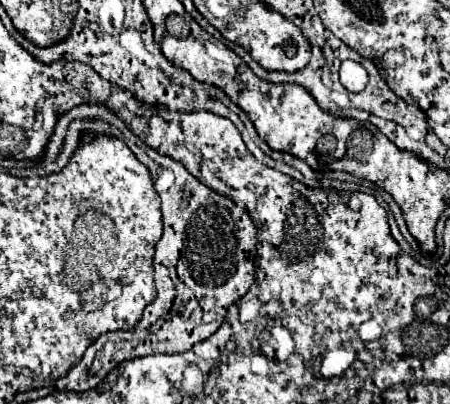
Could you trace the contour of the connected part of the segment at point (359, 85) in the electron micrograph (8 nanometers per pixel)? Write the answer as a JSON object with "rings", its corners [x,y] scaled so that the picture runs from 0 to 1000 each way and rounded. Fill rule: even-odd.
{"rings":[[[764,151],[753,171],[753,193],[760,210],[782,225],[782,230],[800,230],[809,225],[813,205],[818,205],[818,181],[809,176],[809,166],[791,151]]]}

